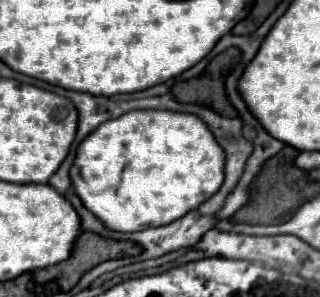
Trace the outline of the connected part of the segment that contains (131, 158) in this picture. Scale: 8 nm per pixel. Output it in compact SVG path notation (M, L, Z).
M130 111L86 137L70 167L74 193L104 227L134 233L160 227L210 199L222 185L222 147L200 117L174 111Z

